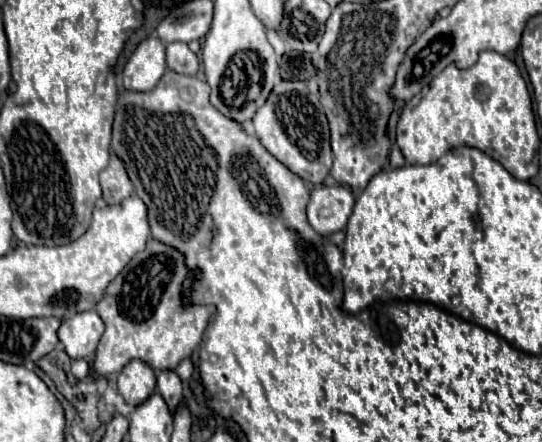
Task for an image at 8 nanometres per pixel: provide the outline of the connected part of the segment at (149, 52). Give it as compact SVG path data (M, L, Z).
M157 37L137 45L123 69L123 87L127 91L151 91L165 73L165 47Z

